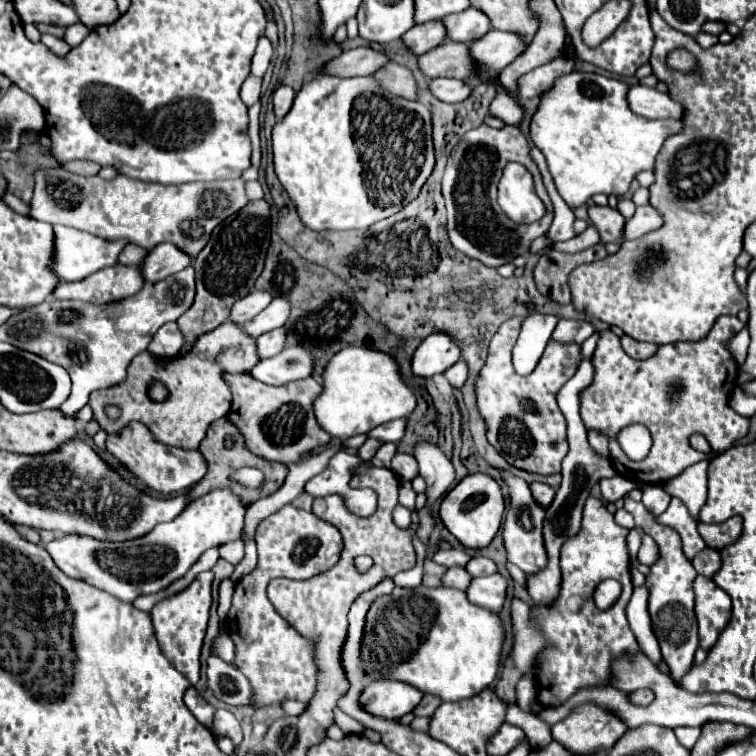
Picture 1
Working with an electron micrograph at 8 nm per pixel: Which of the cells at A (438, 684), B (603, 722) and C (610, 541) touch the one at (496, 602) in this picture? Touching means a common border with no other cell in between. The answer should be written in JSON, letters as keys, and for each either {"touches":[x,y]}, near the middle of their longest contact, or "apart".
{"A":{"touches":[478,604]},"B":"apart","C":"apart"}

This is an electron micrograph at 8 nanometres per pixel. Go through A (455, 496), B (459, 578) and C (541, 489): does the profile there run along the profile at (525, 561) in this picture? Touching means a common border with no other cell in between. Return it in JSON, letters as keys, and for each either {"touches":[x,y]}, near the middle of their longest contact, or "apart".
{"A":{"touches":[503,516]},"B":"apart","C":{"touches":[533,498]}}

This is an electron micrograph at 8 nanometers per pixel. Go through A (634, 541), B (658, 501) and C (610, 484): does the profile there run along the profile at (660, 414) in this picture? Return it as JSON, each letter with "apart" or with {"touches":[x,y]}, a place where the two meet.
{"A":"apart","B":{"touches":[651,485]},"C":{"touches":[628,479]}}

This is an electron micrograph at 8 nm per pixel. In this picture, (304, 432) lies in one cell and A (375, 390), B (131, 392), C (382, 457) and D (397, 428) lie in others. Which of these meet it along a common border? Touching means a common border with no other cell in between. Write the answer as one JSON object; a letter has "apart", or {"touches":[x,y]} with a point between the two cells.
{"A":{"touches":[315,415]},"B":{"touches":[229,387]},"C":"apart","D":"apart"}

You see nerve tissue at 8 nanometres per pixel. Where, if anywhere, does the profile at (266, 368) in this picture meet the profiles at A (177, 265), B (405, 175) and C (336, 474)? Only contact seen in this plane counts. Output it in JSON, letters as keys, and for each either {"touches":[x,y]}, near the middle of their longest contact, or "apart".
{"A":"apart","B":"apart","C":"apart"}

